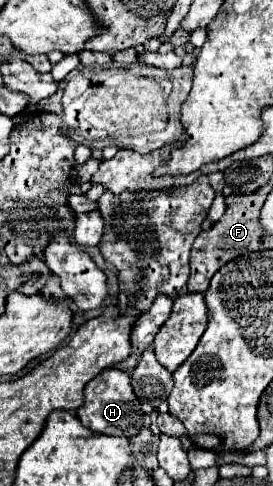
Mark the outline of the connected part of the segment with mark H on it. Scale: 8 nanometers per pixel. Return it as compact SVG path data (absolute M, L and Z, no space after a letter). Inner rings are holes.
M121 369L103 371L85 387L85 401L77 409L77 417L85 427L93 429L95 433L123 435L123 437L137 435L139 429L143 427L143 415L141 415L141 403L131 387L131 377Z

